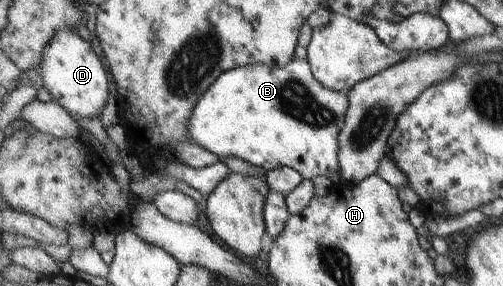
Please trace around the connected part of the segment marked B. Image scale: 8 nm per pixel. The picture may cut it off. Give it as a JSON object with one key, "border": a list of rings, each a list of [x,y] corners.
{"border":[[[294,59],[283,67],[251,64],[233,68],[221,74],[203,94],[191,120],[192,136],[195,143],[217,154],[219,159],[229,155],[240,157],[267,172],[278,167],[292,167],[305,180],[323,176],[335,186],[342,183],[338,155],[341,153],[341,131],[346,125],[346,111],[350,105],[346,93],[326,88],[319,83],[308,60]]]}

